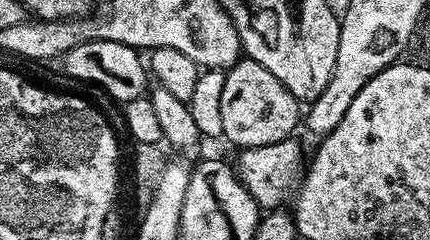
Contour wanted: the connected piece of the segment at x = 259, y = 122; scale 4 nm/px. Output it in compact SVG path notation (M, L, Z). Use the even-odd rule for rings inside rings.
M241 58L226 72L222 88L221 119L223 137L229 138L235 149L266 147L291 137L299 127L302 108L285 85L270 70L249 58Z

